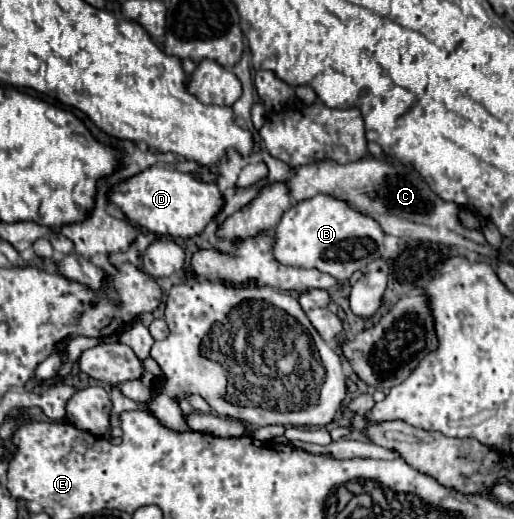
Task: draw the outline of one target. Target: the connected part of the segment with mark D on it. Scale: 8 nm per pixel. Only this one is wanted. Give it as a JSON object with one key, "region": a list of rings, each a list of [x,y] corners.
{"region":[[[150,167],[144,173],[120,183],[110,193],[110,201],[118,205],[130,223],[136,223],[152,233],[172,237],[196,237],[222,211],[222,193],[216,183],[202,181],[196,175],[166,167]]]}

